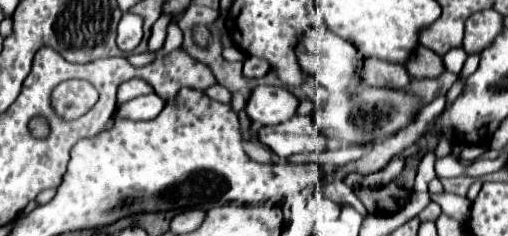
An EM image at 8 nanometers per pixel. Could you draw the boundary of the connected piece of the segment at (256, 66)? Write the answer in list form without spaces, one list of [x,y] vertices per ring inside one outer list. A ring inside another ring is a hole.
[[[247,57],[245,59],[245,65],[243,65],[243,73],[247,77],[253,77],[253,79],[259,79],[263,77],[265,73],[269,71],[269,63],[261,57]]]

